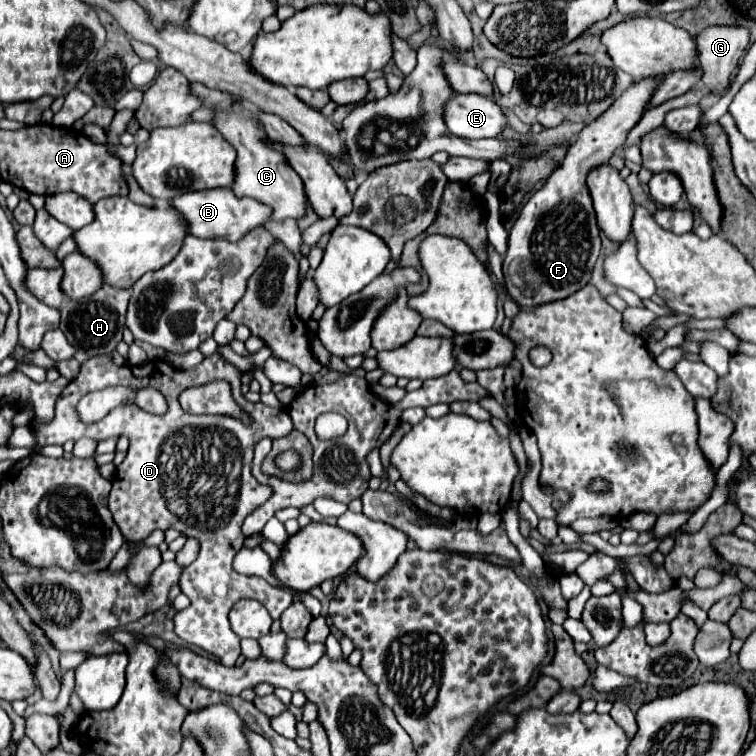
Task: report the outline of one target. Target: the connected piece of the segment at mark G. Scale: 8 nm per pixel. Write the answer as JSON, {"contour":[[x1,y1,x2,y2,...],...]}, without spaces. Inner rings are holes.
{"contour":[[707,27,697,35,699,45,699,67,703,71,703,85,709,89,709,93,721,97,729,91,735,71,739,69,739,59,749,43,749,31,743,27]]}

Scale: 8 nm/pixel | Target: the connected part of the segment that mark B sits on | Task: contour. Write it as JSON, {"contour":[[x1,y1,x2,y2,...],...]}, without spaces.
{"contour":[[223,187,223,189,207,189,207,191,191,191,187,195,177,195,171,201,171,207,179,211,179,215,185,221,187,227,187,235,195,235,201,239,229,239,229,241,239,241,247,231,263,225,269,215,271,209,255,199,243,197,237,199,233,195,231,189]]}

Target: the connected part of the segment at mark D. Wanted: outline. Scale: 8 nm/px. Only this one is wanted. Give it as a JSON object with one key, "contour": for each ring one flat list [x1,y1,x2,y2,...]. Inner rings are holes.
{"contour":[[219,349,205,357,193,369,175,369,167,361,149,361,145,365,113,365,107,355,91,357,81,365,79,375,63,389,55,403,55,415,51,421,31,423,31,431,37,439,33,453,39,453,45,445,63,445,67,439,91,437,95,441,107,439,111,435,127,435,131,445,127,457,117,467,113,489,109,495,109,511,121,533,129,539,145,539,153,529,177,529,187,537,197,537,201,541,199,557,183,571,179,581,181,591,191,599,191,605,175,615,175,633,189,645,197,645,207,653,213,653,223,665,235,665,239,657,239,637,231,631,227,613,243,597,257,599,265,603,273,619,293,603,293,593,269,585,263,577,237,573,233,559,243,547,241,523,271,497,271,487,261,485,253,473,253,449,263,437,283,437,291,431,291,417,287,411,267,407,263,403,249,403,241,393,243,373,223,359],[211,379,227,379,231,385,233,398,239,405,251,405,251,417,259,425,261,433,255,435,241,421,225,415,191,415,180,407,179,396,183,389,207,383],[105,385,153,385,161,387,169,401,165,415,151,415,139,407,125,405,113,409,99,423,83,423,75,405,83,395,95,387]]}

